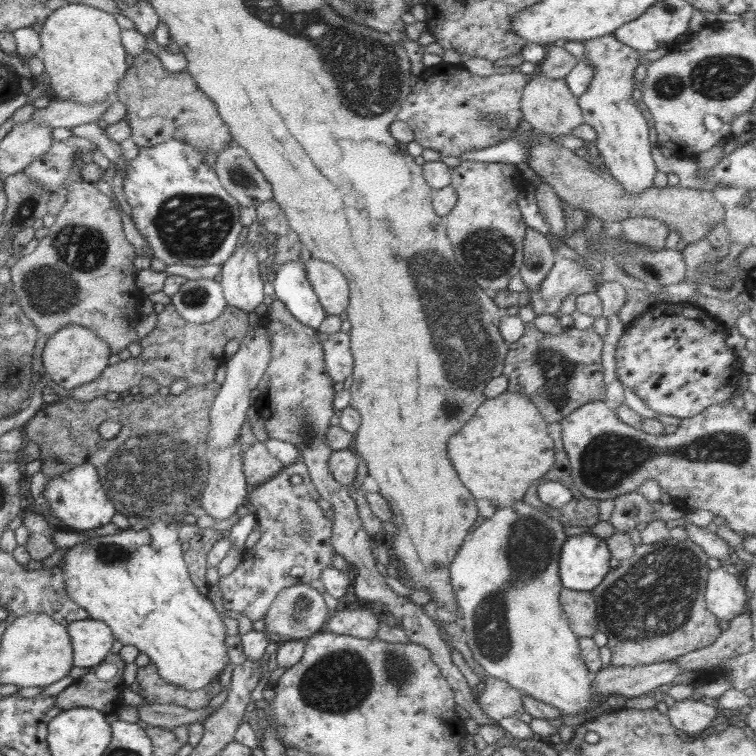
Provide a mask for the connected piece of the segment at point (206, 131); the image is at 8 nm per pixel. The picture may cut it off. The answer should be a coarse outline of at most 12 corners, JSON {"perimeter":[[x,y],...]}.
{"perimeter":[[150,50],[118,81],[139,147],[182,139],[204,154],[233,142],[186,70]]}

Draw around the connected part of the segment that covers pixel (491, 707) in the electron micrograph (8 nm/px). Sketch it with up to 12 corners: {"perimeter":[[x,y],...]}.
{"perimeter":[[492,676],[477,701],[487,716],[524,712],[523,694]]}

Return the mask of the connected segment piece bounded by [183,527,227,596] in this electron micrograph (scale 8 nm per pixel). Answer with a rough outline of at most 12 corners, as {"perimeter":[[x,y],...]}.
{"perimeter":[[204,528],[188,541],[183,555],[190,579],[204,596],[207,554],[227,537]]}

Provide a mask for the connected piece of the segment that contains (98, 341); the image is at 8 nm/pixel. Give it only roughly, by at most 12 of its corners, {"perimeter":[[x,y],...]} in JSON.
{"perimeter":[[67,325],[49,336],[42,362],[70,391],[108,366],[108,344]]}

